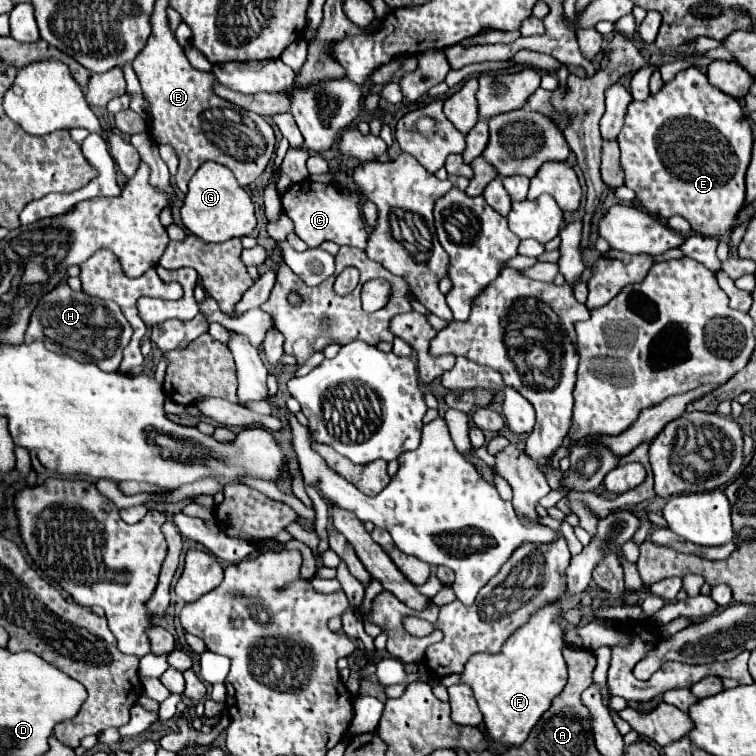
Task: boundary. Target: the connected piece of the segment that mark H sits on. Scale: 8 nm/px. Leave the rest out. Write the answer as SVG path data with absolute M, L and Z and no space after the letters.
M66 283L40 299L40 305L30 317L26 343L42 341L54 353L72 355L76 361L92 361L102 371L114 373L122 363L122 351L128 345L132 327L120 307L112 301L102 301L86 293L74 293Z

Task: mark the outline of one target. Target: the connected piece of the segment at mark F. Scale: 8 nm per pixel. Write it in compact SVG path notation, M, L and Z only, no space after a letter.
M550 603L544 609L540 609L540 613L532 615L532 619L528 621L528 625L520 627L502 647L500 653L496 655L488 655L488 653L476 653L464 667L464 673L452 674L443 677L440 684L446 688L458 683L466 683L472 687L474 697L478 701L478 707L484 715L484 733L488 735L488 739L496 745L504 745L504 747L520 747L526 739L528 733L532 731L532 727L538 723L538 719L542 717L542 713L550 707L552 697L556 697L568 679L566 673L566 663L562 657L562 629L556 623L556 617L560 617L560 607L558 603Z

